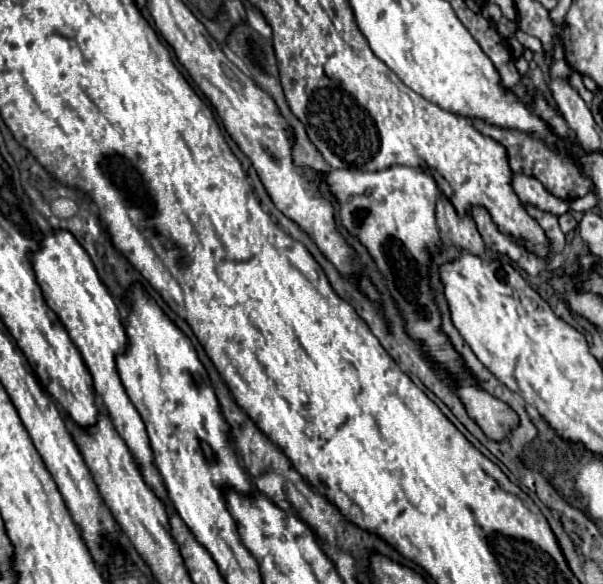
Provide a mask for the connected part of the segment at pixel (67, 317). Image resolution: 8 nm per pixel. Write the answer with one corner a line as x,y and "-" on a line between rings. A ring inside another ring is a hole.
56,231
54,235
50,235
42,241
40,251
32,253
30,259
32,259
34,273
36,273
38,285
42,287
42,293
44,293
48,307
60,317
70,339
74,341
74,345
82,353
82,359
92,375
92,381
94,381
94,391
104,401
116,431
126,441
134,459
138,461
142,475
144,475
144,481
154,489
154,493
162,501
168,503
166,489
164,489
160,475
156,473
156,467
152,463
152,449
148,443
144,423
140,419
140,413
136,413
136,407
130,403
128,395
124,393
124,387
120,385
120,377
118,377
116,363
114,363
114,357
118,353
122,353
126,347
124,325
122,325
122,319
118,315
116,303
112,301
106,287
98,279
98,273
88,257
88,253
80,247
80,243
68,231

